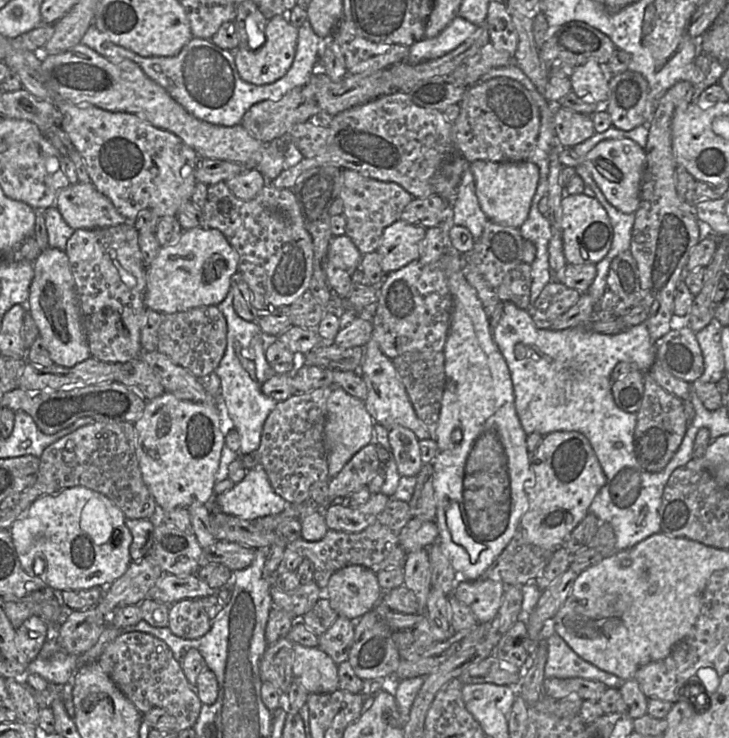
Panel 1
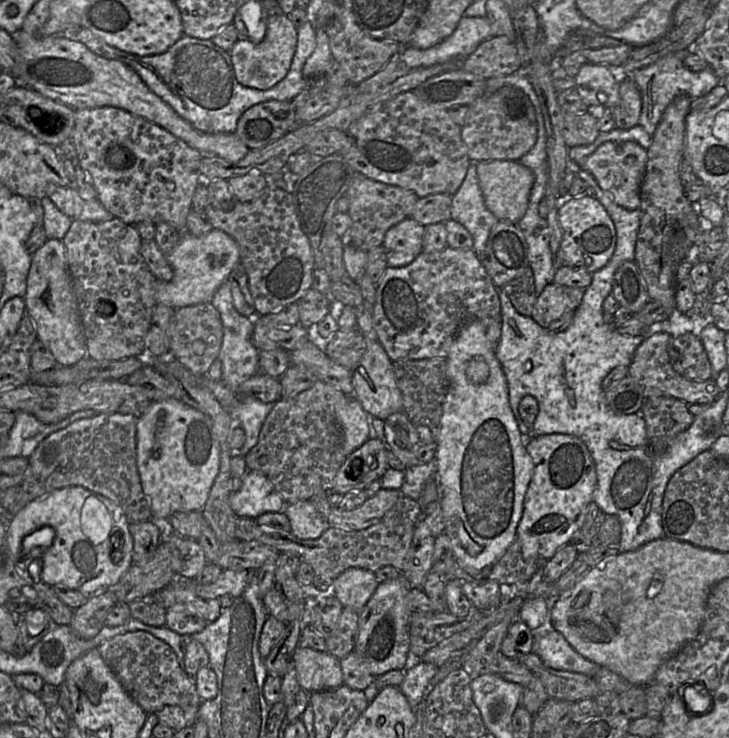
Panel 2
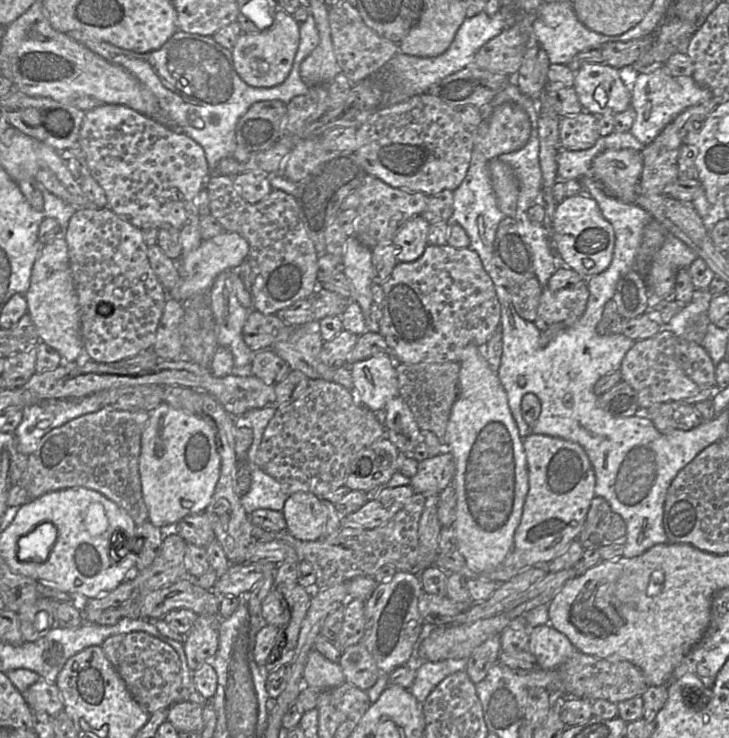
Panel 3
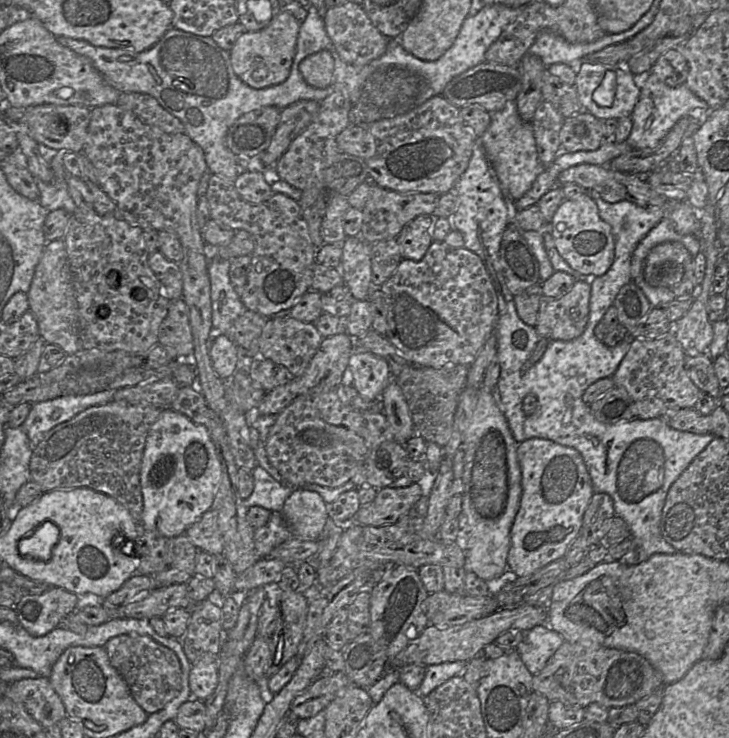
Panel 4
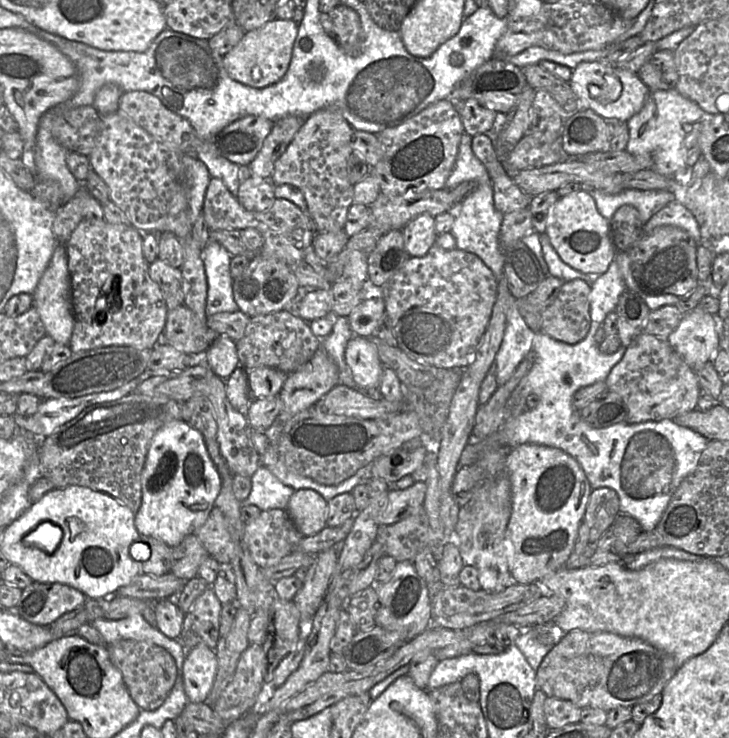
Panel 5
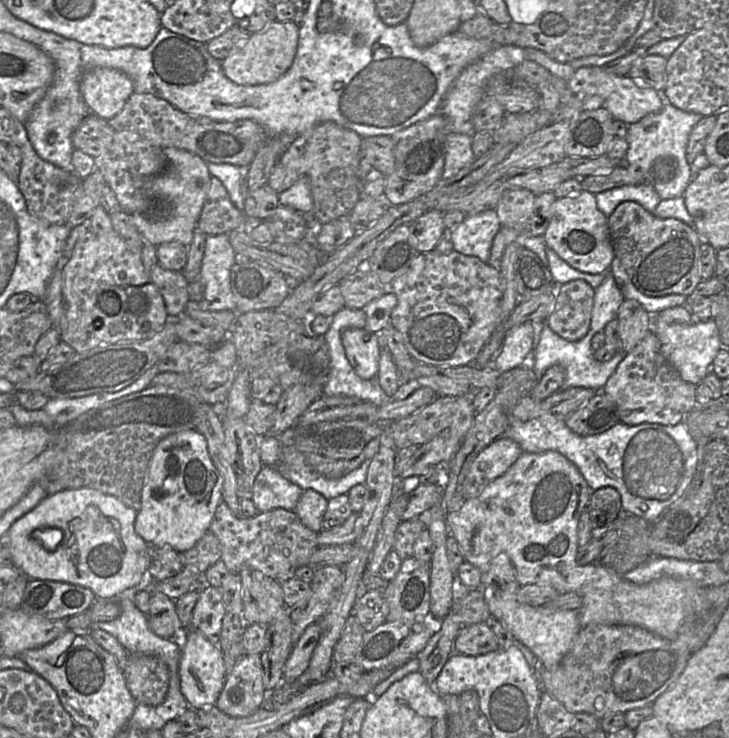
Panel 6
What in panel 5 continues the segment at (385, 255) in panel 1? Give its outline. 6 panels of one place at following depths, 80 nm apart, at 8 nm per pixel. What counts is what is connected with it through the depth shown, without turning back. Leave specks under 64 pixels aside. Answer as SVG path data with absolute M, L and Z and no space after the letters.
M430 214L416 216L402 229L406 250L411 257L423 257L435 244L437 233L435 217Z

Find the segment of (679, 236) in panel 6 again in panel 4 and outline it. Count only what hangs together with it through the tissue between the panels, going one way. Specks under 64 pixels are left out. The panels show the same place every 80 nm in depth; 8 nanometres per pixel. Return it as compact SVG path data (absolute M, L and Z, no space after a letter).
M677 241L653 247L644 262L644 279L652 287L671 289L679 298L690 298L695 290L694 256Z

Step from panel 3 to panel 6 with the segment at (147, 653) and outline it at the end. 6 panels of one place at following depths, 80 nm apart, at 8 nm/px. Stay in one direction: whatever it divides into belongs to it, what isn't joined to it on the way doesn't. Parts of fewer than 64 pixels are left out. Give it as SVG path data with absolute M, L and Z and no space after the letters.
M130 654L123 673L137 704L158 706L164 702L169 689L169 668L162 659Z

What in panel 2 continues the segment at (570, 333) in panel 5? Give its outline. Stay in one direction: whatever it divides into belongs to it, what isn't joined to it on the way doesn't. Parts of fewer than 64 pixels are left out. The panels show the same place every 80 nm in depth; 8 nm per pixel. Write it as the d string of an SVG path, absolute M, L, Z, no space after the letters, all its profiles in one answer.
M549 283L538 295L531 317L543 328L567 311L575 311L582 302L585 289Z

